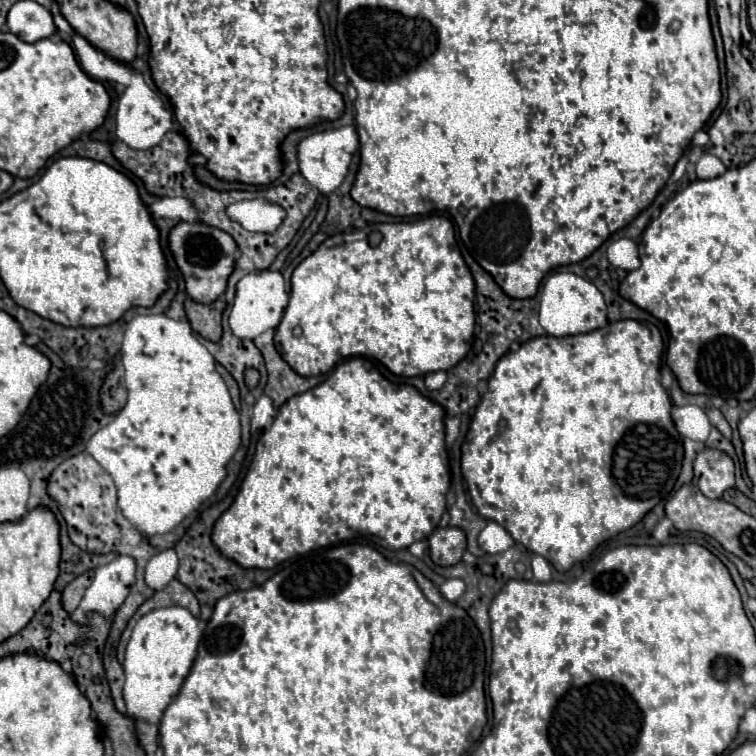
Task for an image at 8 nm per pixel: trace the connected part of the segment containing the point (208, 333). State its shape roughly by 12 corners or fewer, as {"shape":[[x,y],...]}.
{"shape":[[223,298],[211,304],[185,300],[187,320],[209,342],[221,338]]}

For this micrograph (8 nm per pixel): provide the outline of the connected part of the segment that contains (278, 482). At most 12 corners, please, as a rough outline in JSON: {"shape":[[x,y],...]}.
{"shape":[[353,356],[283,404],[211,540],[243,568],[447,508],[443,408]]}

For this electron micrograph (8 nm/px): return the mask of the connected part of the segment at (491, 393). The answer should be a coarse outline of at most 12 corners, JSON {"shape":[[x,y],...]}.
{"shape":[[657,326],[505,354],[477,512],[567,572],[669,498]]}

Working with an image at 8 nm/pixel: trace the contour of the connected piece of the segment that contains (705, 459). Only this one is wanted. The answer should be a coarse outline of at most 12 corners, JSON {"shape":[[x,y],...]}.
{"shape":[[713,448],[695,458],[695,484],[707,498],[735,486],[733,460]]}

